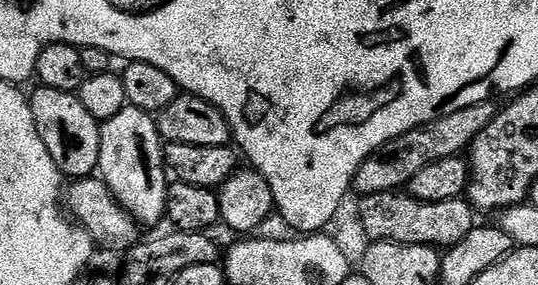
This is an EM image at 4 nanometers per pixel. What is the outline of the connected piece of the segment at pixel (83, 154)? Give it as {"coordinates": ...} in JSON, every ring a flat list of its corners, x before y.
{"coordinates":[[37,86,35,90,30,95,34,125,38,129,38,137,42,137,42,145,46,145,46,153,54,157,61,176,72,181,89,178,98,165,100,123,86,113,79,94,62,93,62,89,46,89,42,86]]}

